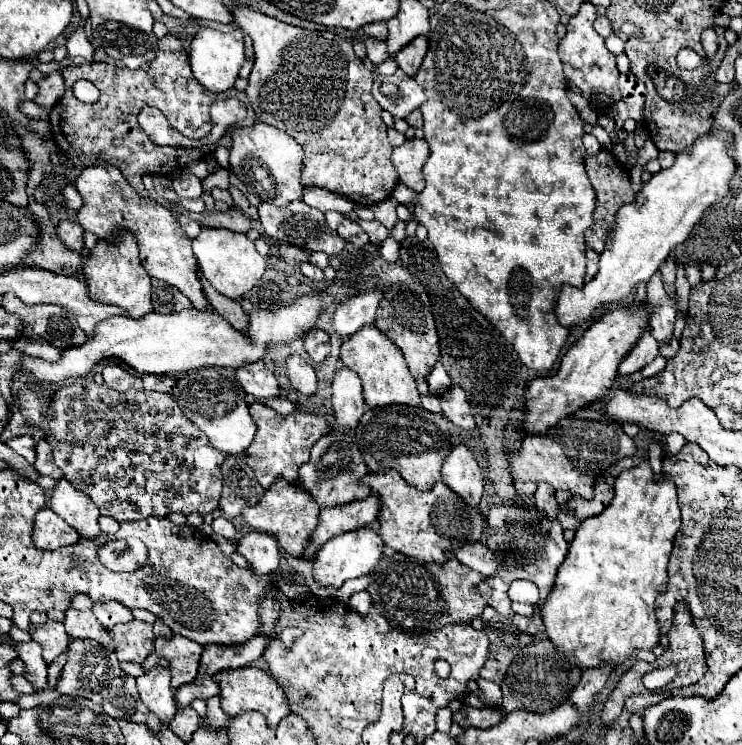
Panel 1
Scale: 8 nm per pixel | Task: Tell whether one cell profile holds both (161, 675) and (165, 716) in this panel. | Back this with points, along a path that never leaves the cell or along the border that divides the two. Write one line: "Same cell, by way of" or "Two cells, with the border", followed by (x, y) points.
Same cell, by way of (162, 709)

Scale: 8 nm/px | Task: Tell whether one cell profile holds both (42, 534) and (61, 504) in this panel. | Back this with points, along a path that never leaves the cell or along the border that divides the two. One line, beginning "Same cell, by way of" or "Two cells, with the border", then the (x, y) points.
Two cells, with the border (47, 505), (68, 526), (76, 530), (81, 539)

